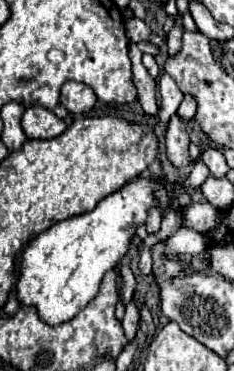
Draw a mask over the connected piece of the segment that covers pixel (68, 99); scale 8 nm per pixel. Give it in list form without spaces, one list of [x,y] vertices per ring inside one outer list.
[[[67,81],[61,87],[61,103],[69,109],[69,113],[73,115],[85,115],[93,109],[97,97],[91,91],[91,87],[87,87],[85,83],[77,83],[77,81]]]

